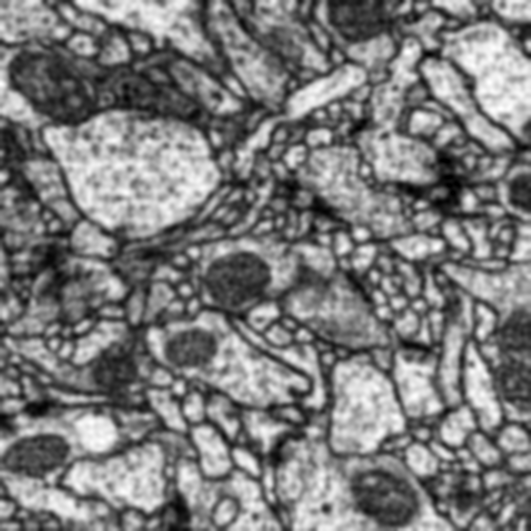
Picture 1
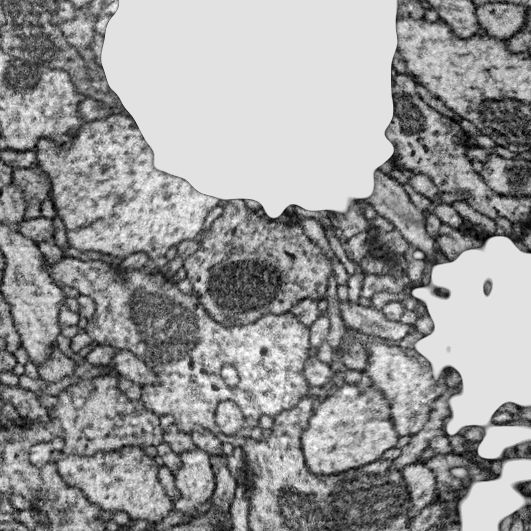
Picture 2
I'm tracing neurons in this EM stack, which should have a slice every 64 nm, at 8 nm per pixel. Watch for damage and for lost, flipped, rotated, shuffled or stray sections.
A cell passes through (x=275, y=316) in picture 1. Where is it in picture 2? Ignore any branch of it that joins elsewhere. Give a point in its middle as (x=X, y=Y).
(x=309, y=312)

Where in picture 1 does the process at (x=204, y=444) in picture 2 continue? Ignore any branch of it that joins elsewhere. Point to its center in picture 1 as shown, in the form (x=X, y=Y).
(x=193, y=407)

